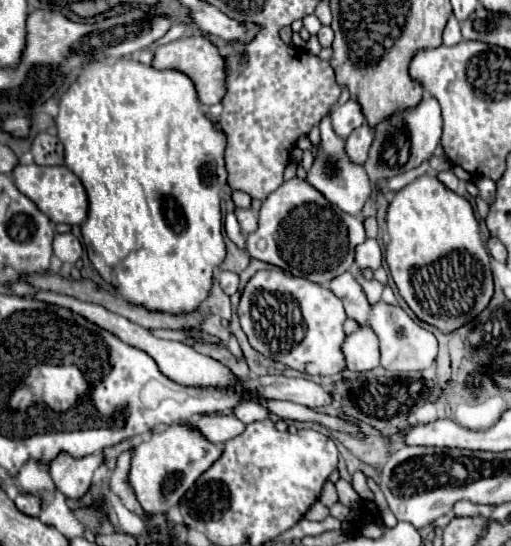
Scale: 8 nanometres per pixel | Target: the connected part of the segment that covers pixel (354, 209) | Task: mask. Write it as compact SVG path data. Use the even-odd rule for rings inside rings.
M325 116L325 120L321 120L319 124L321 128L321 144L319 150L315 152L315 160L311 170L307 172L307 182L317 188L317 192L321 192L331 204L335 204L337 208L341 208L343 212L357 216L361 214L365 202L371 198L371 182L367 178L367 172L361 164L353 164L345 152L345 140L341 140L341 136L337 136L333 132L331 120L329 116Z

